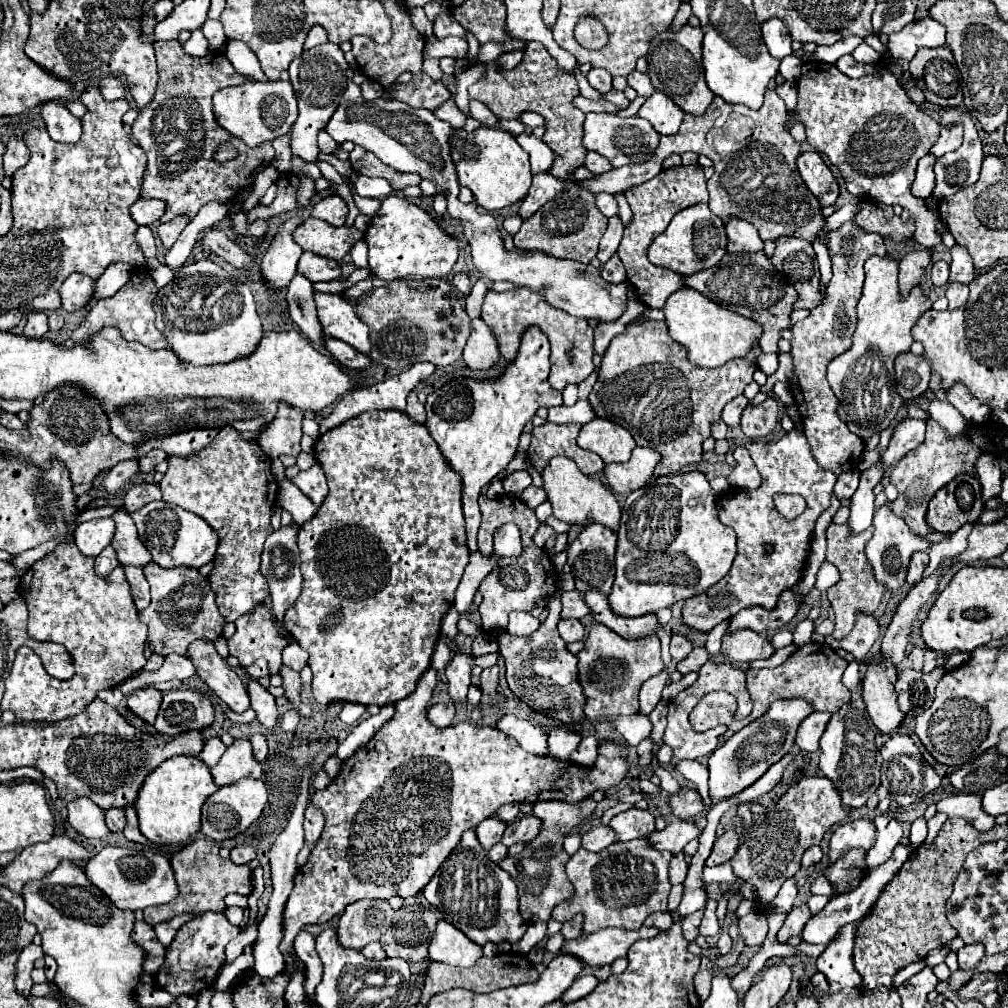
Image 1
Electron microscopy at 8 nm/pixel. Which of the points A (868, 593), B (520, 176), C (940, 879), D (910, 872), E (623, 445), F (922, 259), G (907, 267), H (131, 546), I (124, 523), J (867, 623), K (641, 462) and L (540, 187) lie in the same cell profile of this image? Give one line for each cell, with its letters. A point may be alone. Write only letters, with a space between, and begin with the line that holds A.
A
B
C D
E
F G
H I
J
K
L

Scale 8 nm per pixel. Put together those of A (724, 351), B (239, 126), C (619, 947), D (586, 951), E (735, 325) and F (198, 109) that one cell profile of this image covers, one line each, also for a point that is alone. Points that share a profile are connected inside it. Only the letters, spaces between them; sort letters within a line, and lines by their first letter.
A E
B
C D
F

